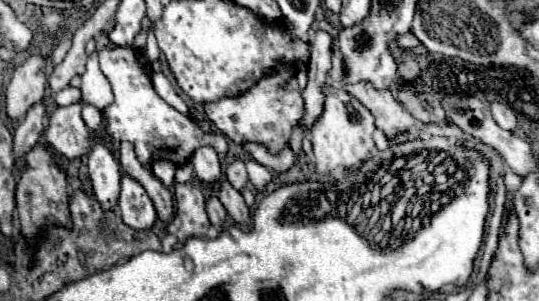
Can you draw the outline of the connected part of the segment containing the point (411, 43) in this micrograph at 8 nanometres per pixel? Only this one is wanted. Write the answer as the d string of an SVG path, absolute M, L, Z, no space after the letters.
M412 31L404 33L402 37L396 37L394 43L396 43L402 51L406 51L406 53L412 53L412 55L428 55L428 49L414 37Z

